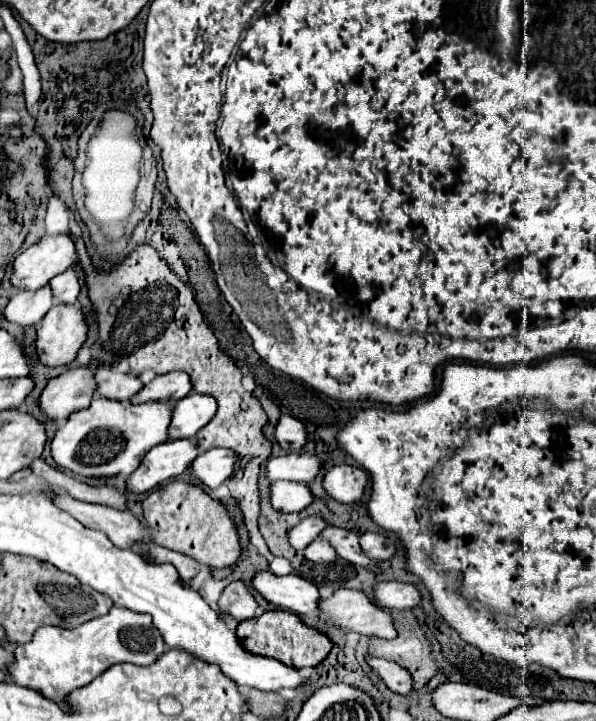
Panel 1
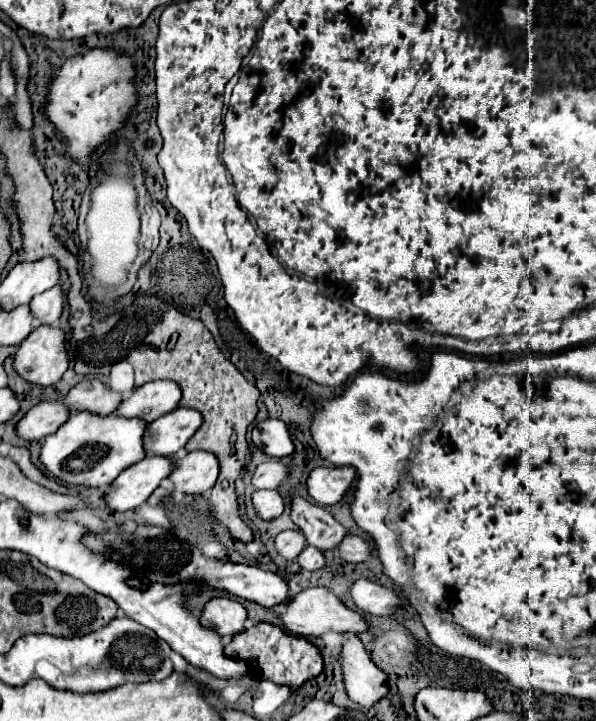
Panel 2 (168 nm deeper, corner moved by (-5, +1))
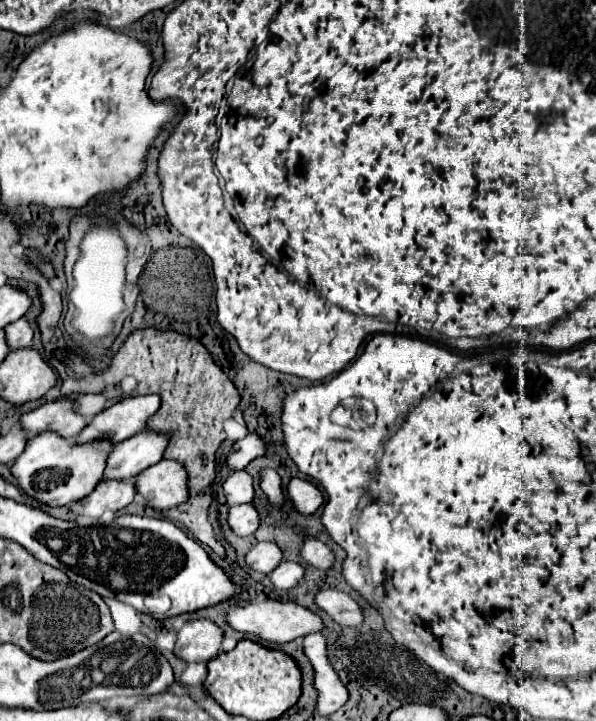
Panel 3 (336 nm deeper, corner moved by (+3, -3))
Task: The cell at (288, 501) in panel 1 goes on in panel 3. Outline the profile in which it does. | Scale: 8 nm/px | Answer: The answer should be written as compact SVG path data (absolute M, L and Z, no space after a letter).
M252 503L246 505L234 505L228 511L228 525L234 535L248 537L258 529L258 511Z

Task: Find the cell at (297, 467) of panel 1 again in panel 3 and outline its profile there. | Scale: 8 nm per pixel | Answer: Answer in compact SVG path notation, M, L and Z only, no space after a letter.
M236 471L230 473L228 479L222 483L222 491L226 495L228 505L240 505L240 503L250 503L254 499L254 487L252 487L252 477L246 471Z

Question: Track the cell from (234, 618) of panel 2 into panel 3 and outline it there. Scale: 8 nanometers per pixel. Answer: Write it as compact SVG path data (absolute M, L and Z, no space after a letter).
M210 619L188 621L176 635L174 655L186 663L208 663L218 655L222 629Z

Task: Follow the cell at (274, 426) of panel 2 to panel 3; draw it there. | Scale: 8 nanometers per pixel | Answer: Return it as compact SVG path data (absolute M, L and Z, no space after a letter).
M250 433L250 435L246 435L244 439L240 439L240 441L236 441L236 443L232 445L230 455L228 455L228 459L226 459L226 467L228 467L230 471L240 471L240 469L244 469L252 459L264 455L264 449L266 449L266 447L264 447L262 439L260 439L256 433Z

